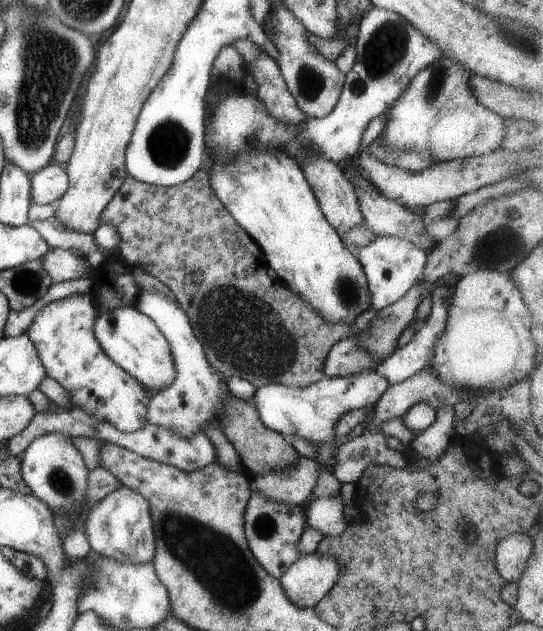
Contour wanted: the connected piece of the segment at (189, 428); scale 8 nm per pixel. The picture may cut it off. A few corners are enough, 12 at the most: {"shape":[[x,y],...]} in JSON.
{"shape":[[163,291],[132,307],[167,341],[175,378],[144,421],[188,438],[216,423],[225,378]]}

